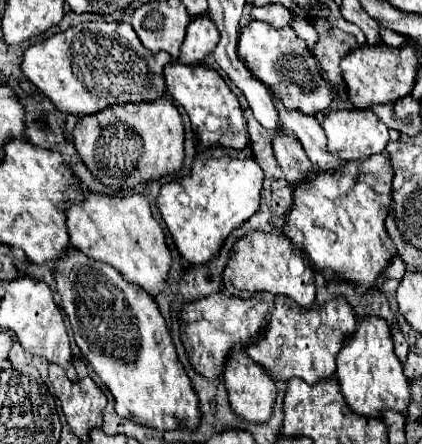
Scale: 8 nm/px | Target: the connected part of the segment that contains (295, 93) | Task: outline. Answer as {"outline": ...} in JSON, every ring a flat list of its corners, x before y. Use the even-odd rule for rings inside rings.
{"outline":[[251,21,247,27,243,27,239,35,237,53,245,67,255,75,255,79,265,83,271,89,273,97,291,111,317,115,327,111,337,97,337,89,327,85,325,79,319,75,317,59,309,51,307,43,299,39,291,27,275,29,263,21]]}

